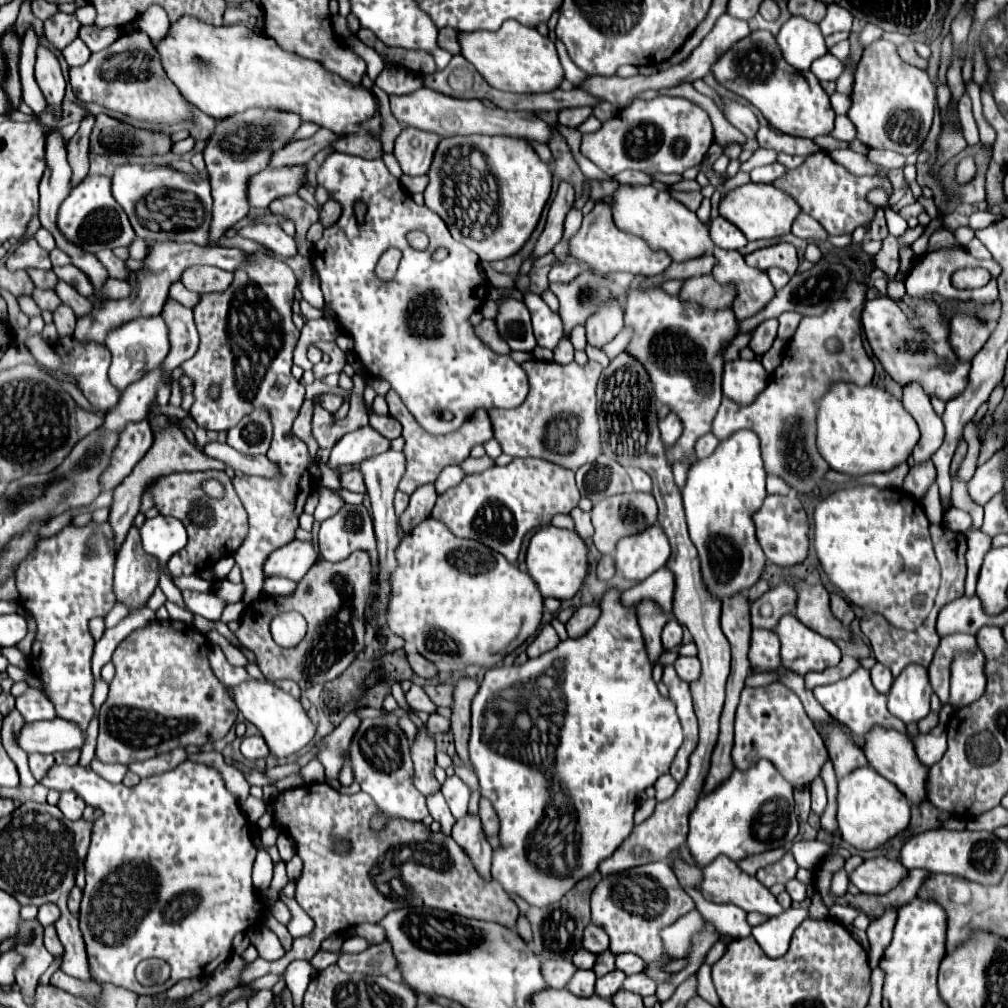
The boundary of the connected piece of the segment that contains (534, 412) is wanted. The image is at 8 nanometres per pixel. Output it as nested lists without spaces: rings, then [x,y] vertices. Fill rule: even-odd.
[[[525,361],[521,363],[521,367],[529,377],[529,395],[523,401],[523,405],[515,409],[489,409],[489,417],[493,423],[493,437],[499,441],[503,453],[511,457],[541,457],[559,463],[571,471],[577,471],[585,463],[593,463],[601,455],[595,387],[603,367],[595,361],[589,361],[587,367],[579,367],[577,363],[557,365],[547,361]],[[557,415],[569,415],[577,419],[575,449],[569,451],[567,455],[555,453],[545,447],[545,435],[549,423]]]

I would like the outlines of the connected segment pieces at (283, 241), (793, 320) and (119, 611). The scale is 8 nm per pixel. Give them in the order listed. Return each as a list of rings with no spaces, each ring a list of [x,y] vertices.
[[[259,223],[259,225],[247,225],[247,227],[237,229],[237,235],[253,239],[257,243],[263,243],[265,247],[269,247],[275,253],[281,253],[287,259],[297,255],[297,247],[295,247],[293,237],[289,237],[277,225],[263,225],[263,223]]]
[[[783,313],[779,317],[779,335],[777,337],[789,341],[793,337],[793,333],[795,333],[795,329],[797,329],[797,325],[799,325],[801,319],[803,317],[797,315],[797,313]]]
[[[115,603],[115,607],[109,611],[109,615],[105,615],[105,625],[115,627],[127,615],[129,615],[129,611],[125,611],[125,607],[121,607],[121,603]]]

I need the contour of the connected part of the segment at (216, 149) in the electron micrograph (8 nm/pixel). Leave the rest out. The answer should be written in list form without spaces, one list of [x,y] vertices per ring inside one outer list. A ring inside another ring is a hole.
[[[249,109],[243,111],[241,115],[231,115],[231,119],[219,119],[215,125],[215,131],[211,133],[203,157],[207,165],[207,173],[211,177],[211,189],[213,189],[213,221],[211,221],[211,241],[219,241],[223,233],[231,227],[237,225],[241,219],[247,217],[249,213],[249,201],[247,201],[247,185],[249,185],[249,175],[257,175],[257,171],[263,171],[269,167],[269,155],[273,151],[279,151],[293,139],[293,131],[301,125],[301,119],[297,115],[287,113],[287,111],[261,111],[259,109]]]

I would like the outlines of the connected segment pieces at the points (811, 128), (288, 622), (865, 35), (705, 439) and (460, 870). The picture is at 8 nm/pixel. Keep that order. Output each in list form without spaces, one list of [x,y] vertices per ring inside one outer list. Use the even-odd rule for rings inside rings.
[[[751,31],[749,39],[733,43],[733,47],[729,47],[729,51],[725,51],[725,55],[721,55],[713,65],[713,77],[727,91],[757,107],[769,125],[781,133],[813,139],[833,131],[835,113],[831,109],[829,95],[811,71],[793,71],[793,67],[785,63],[781,49],[769,31]]]
[[[291,611],[291,613],[281,613],[271,621],[271,635],[277,645],[281,647],[295,647],[297,641],[305,637],[307,623],[305,617]]]
[[[869,23],[869,25],[865,25],[865,29],[861,31],[861,43],[863,43],[863,45],[869,45],[869,43],[873,43],[875,39],[881,39],[881,35],[883,35],[883,31],[881,31],[879,27],[873,27],[873,25]]]
[[[713,433],[703,435],[703,437],[697,441],[697,445],[695,445],[695,449],[697,449],[697,457],[699,457],[699,459],[709,457],[709,455],[717,449],[717,443],[719,443],[719,439],[715,439]]]
[[[307,783],[289,791],[283,791],[273,803],[267,803],[267,813],[273,817],[273,821],[283,831],[289,831],[289,835],[295,841],[297,855],[303,859],[303,873],[297,881],[297,903],[307,911],[307,915],[315,921],[315,929],[293,941],[293,949],[285,953],[285,957],[277,961],[265,961],[257,957],[253,963],[245,965],[245,969],[239,975],[239,985],[251,983],[267,973],[281,975],[285,967],[293,959],[311,959],[319,947],[321,941],[327,939],[331,933],[347,931],[349,927],[355,927],[359,923],[377,923],[383,919],[389,911],[401,909],[401,907],[431,907],[431,909],[443,909],[461,917],[471,919],[483,919],[483,921],[495,921],[509,929],[515,929],[519,909],[515,901],[507,895],[507,891],[497,883],[497,879],[481,879],[477,875],[477,869],[473,867],[471,859],[457,847],[455,839],[445,833],[433,833],[427,825],[421,821],[409,823],[405,819],[389,819],[383,829],[375,831],[371,829],[371,819],[377,815],[377,805],[369,795],[363,791],[357,795],[343,795],[329,787],[327,783]],[[337,845],[347,845],[347,853],[339,853]]]

